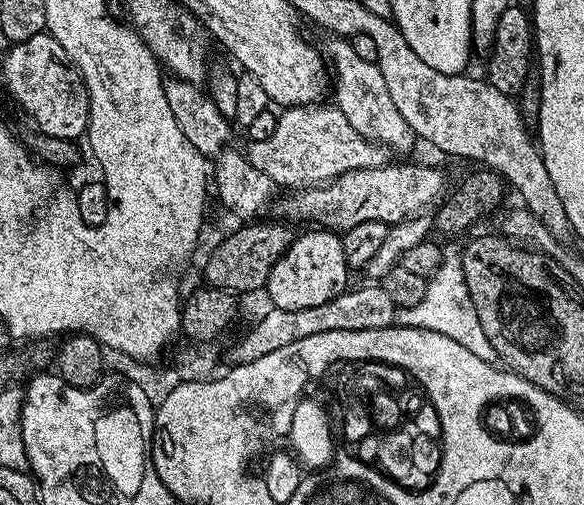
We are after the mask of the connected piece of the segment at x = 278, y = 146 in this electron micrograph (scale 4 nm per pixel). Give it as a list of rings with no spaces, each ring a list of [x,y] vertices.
[[[288,107],[277,116],[274,135],[265,141],[252,141],[246,149],[248,161],[270,178],[273,186],[288,185],[284,187],[307,187],[317,183],[331,180],[346,171],[367,169],[373,164],[373,146],[354,127],[350,127],[350,119],[341,109],[329,107]]]

